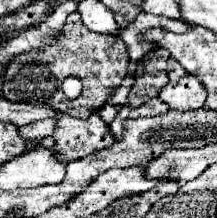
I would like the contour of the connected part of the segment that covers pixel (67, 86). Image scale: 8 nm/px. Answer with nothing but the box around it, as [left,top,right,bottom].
[61,77,82,100]

